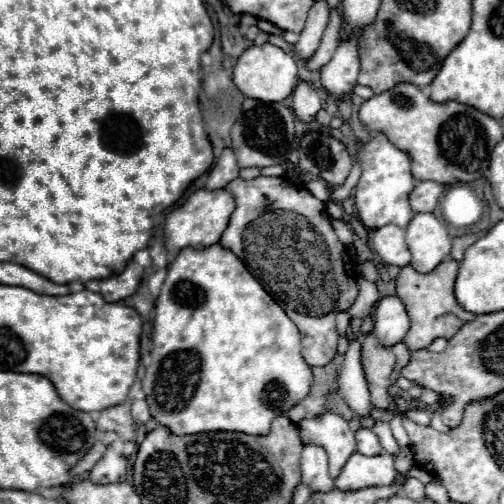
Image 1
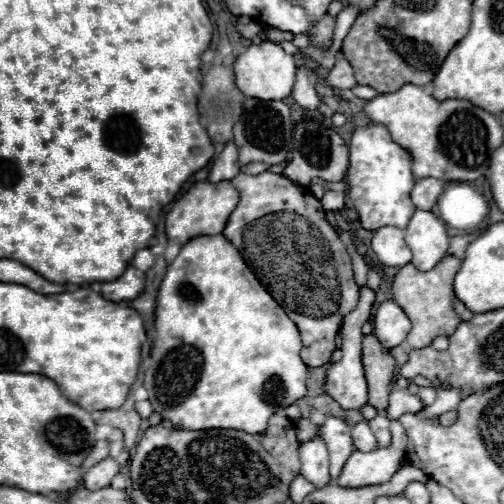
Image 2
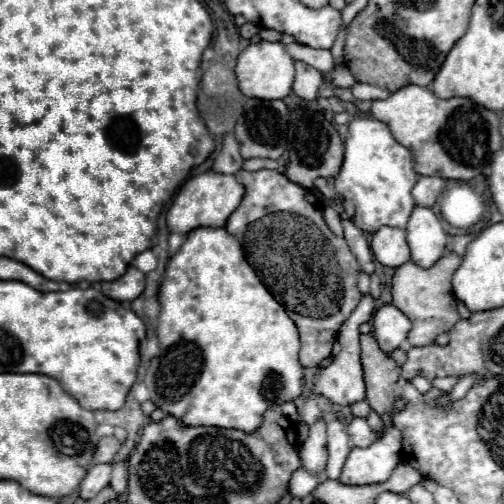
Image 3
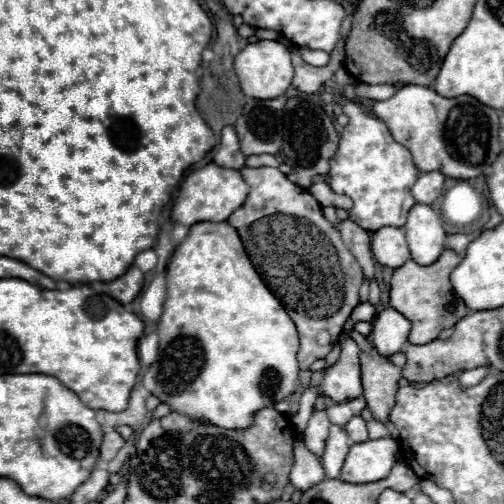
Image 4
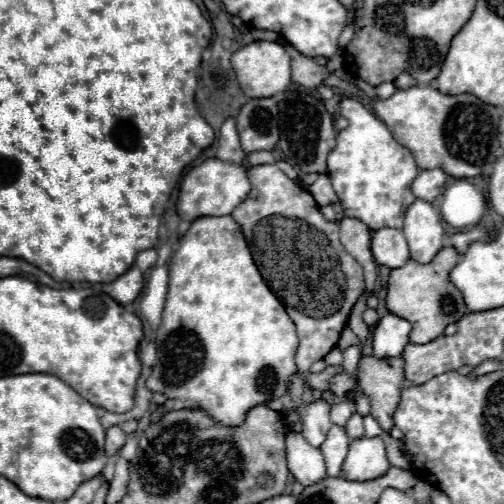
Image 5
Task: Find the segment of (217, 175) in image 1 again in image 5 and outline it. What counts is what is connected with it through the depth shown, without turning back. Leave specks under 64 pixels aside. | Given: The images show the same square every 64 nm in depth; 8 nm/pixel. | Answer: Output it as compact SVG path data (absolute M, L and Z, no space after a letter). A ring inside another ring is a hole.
M234 118L224 120L224 124L222 124L222 128L220 128L218 152L216 152L216 156L218 156L220 160L236 162L236 164L242 164L242 160L244 160L244 150L240 148L240 138L238 138L238 130L236 130Z

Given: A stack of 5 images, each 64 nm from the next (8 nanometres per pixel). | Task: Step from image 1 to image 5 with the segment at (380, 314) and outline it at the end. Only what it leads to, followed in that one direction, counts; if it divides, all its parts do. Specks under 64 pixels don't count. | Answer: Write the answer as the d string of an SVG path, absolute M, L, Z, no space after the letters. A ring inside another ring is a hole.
M386 314L372 330L372 346L376 358L396 358L402 356L404 346L408 344L408 334L412 324L394 314Z

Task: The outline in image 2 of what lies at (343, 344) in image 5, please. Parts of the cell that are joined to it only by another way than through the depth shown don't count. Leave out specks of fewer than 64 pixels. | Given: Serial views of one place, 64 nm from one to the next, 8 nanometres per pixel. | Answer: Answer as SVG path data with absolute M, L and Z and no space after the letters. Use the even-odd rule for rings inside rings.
M368 334L362 340L362 364L368 380L368 402L378 412L382 412L388 408L388 394L392 392L396 360L386 348L382 348L374 334Z

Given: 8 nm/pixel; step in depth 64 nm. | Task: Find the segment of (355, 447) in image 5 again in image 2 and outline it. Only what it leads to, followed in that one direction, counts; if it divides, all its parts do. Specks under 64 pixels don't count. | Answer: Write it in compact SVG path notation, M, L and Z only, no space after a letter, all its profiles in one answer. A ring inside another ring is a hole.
M398 420L390 422L390 434L392 442L386 448L378 446L372 452L354 450L346 460L336 484L346 488L360 488L360 486L388 482L394 476L394 472L400 468L406 448L406 432Z

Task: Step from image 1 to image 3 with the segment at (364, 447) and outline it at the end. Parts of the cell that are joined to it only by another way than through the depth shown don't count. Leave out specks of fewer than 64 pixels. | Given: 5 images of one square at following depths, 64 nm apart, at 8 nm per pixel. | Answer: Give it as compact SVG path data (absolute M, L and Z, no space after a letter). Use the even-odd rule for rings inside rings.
M352 418L352 422L348 424L348 434L350 434L352 444L354 446L362 446L362 448L370 446L376 440L376 436L370 430L366 418Z

